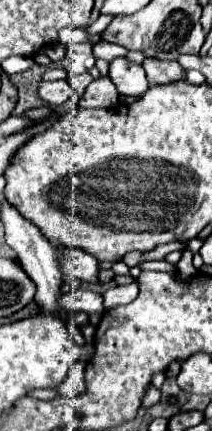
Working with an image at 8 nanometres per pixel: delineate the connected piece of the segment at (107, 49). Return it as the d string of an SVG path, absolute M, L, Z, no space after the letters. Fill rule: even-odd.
M105 41L97 43L93 48L93 54L96 59L103 59L109 63L117 56L126 56L127 53L128 51L124 47Z

